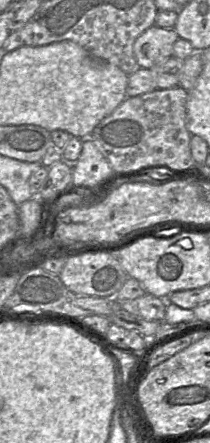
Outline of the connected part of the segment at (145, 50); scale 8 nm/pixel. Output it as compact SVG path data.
M153 25L145 30L133 45L133 53L140 68L151 69L172 57L173 45L178 39L174 29L166 30Z

